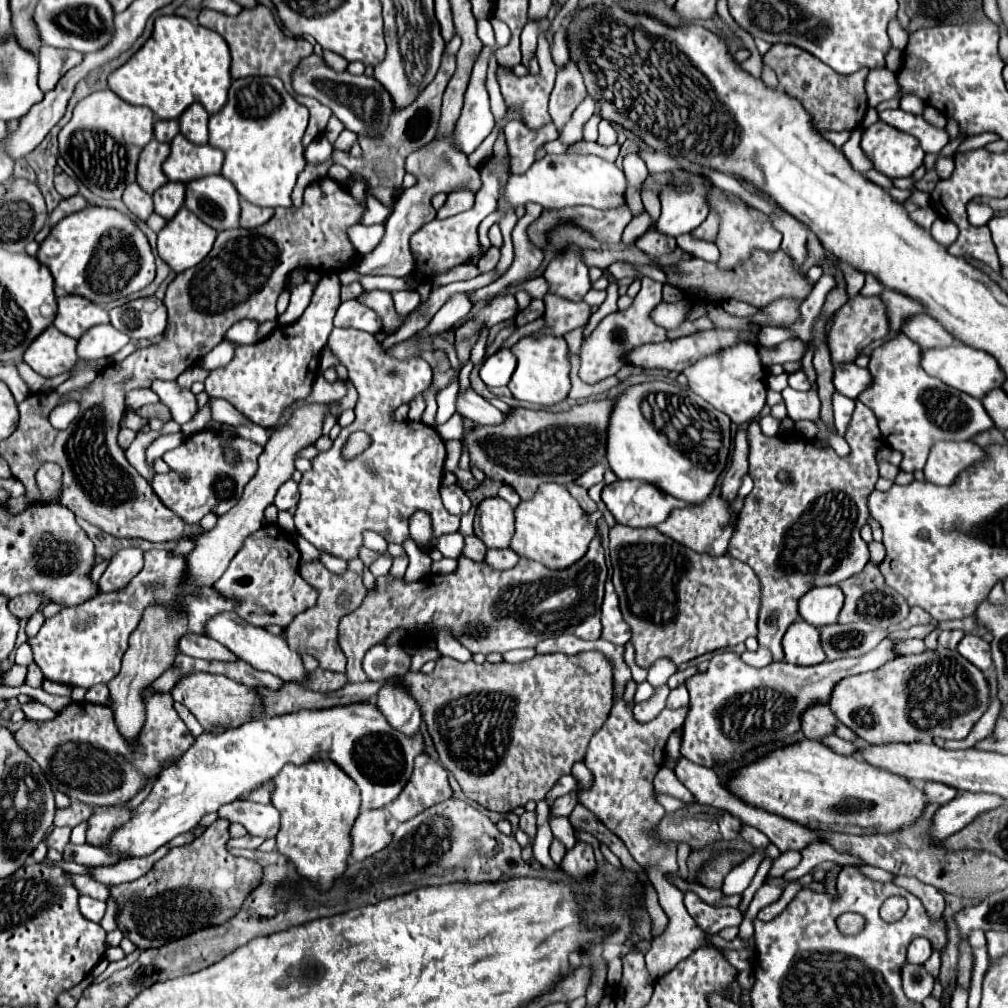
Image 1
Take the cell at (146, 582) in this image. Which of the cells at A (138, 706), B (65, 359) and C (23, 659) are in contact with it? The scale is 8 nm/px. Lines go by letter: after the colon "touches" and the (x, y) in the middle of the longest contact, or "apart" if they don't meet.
A: touches (140, 624)
B: apart
C: touches (31, 650)

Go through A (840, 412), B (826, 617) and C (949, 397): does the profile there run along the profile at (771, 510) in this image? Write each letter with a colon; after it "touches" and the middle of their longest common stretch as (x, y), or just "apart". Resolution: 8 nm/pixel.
A: touches (850, 419)
B: touches (809, 589)
C: touches (875, 417)

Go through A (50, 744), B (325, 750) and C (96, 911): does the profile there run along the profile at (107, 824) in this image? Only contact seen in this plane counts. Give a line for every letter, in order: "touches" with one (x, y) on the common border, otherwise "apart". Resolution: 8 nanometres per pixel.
A: touches (109, 806)
B: touches (116, 827)
C: apart

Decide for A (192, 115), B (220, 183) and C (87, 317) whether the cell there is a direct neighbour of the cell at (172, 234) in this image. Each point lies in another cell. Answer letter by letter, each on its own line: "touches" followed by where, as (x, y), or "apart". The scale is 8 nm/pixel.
A: apart
B: touches (200, 219)
C: apart

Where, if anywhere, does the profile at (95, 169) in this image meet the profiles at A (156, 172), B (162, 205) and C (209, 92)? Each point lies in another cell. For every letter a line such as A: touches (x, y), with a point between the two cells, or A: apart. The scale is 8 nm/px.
A: touches (138, 157)
B: apart
C: touches (132, 103)

